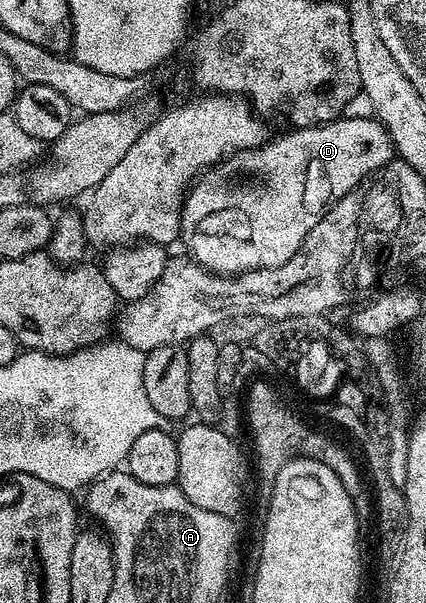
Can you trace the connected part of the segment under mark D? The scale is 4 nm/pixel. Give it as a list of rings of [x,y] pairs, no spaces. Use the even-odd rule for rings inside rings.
[[[340,116],[336,121],[329,121],[325,125],[312,125],[310,129],[294,128],[293,133],[285,133],[282,137],[266,140],[265,144],[258,145],[256,149],[242,149],[236,153],[230,153],[223,161],[204,170],[192,182],[191,188],[186,192],[185,200],[181,206],[181,232],[179,234],[180,244],[185,244],[184,252],[198,265],[209,270],[210,273],[222,275],[236,275],[239,273],[250,273],[252,269],[274,269],[283,267],[301,250],[301,244],[307,239],[307,235],[315,227],[315,223],[321,221],[323,216],[340,197],[348,197],[354,191],[353,188],[360,183],[364,177],[372,175],[376,169],[384,170],[389,165],[395,150],[388,131],[382,127],[381,122],[374,118],[351,119]]]

